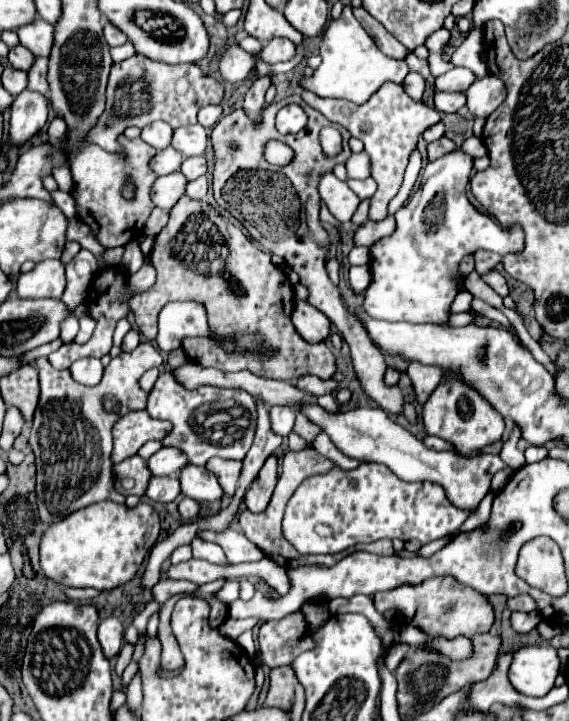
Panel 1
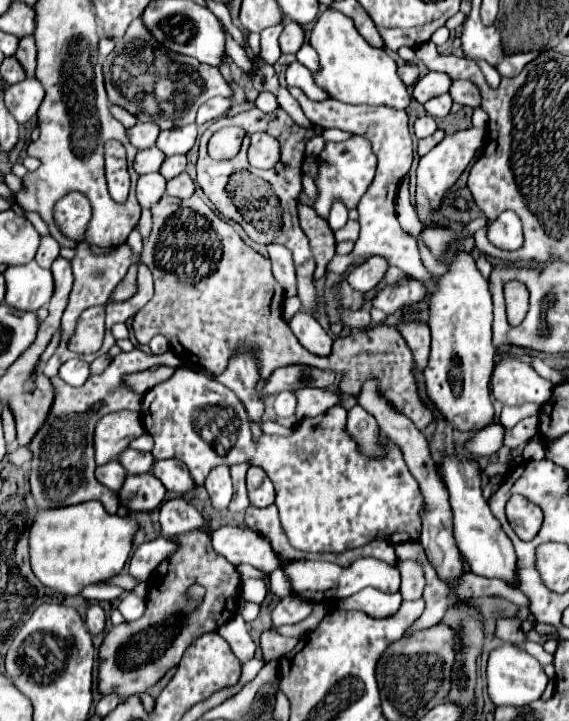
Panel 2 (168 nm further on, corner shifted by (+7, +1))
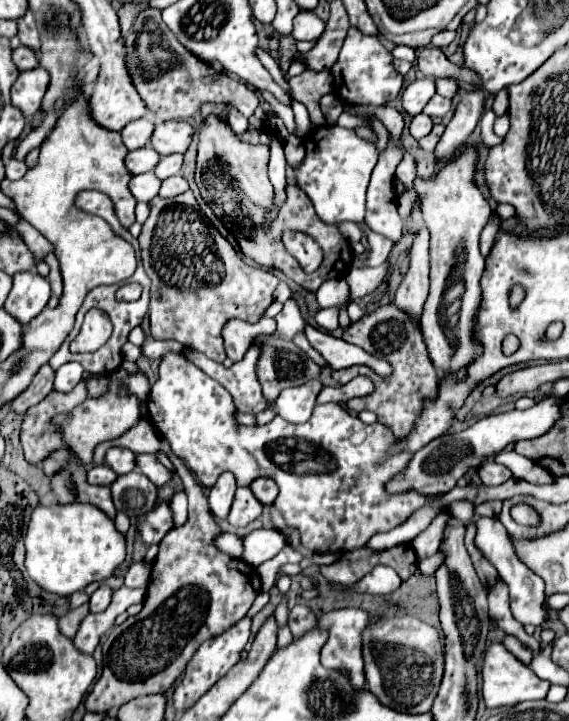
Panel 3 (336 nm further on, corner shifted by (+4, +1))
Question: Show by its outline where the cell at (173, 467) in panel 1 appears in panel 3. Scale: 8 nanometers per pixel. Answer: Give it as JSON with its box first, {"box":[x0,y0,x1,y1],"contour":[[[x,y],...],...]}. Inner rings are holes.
{"box":[105,448,135,474],"contour":[[[109,448],[105,454],[105,464],[115,474],[127,474],[135,468],[135,454],[127,448]]]}

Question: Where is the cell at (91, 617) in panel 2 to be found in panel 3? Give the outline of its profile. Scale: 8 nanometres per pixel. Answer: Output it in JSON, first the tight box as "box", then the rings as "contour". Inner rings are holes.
{"box":[89,582,111,612],"contour":[[[103,582],[95,592],[93,592],[93,596],[91,596],[91,600],[89,600],[89,608],[91,608],[91,612],[103,612],[105,608],[107,608],[107,604],[111,602],[111,588]]]}

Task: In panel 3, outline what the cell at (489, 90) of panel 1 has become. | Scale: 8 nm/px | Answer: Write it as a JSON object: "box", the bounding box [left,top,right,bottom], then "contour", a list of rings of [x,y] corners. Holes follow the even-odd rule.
{"box":[435,78,457,98],"contour":[[[451,78],[435,80],[435,90],[437,90],[437,94],[441,94],[445,98],[453,98],[455,92],[457,92],[457,82],[451,80]]]}

